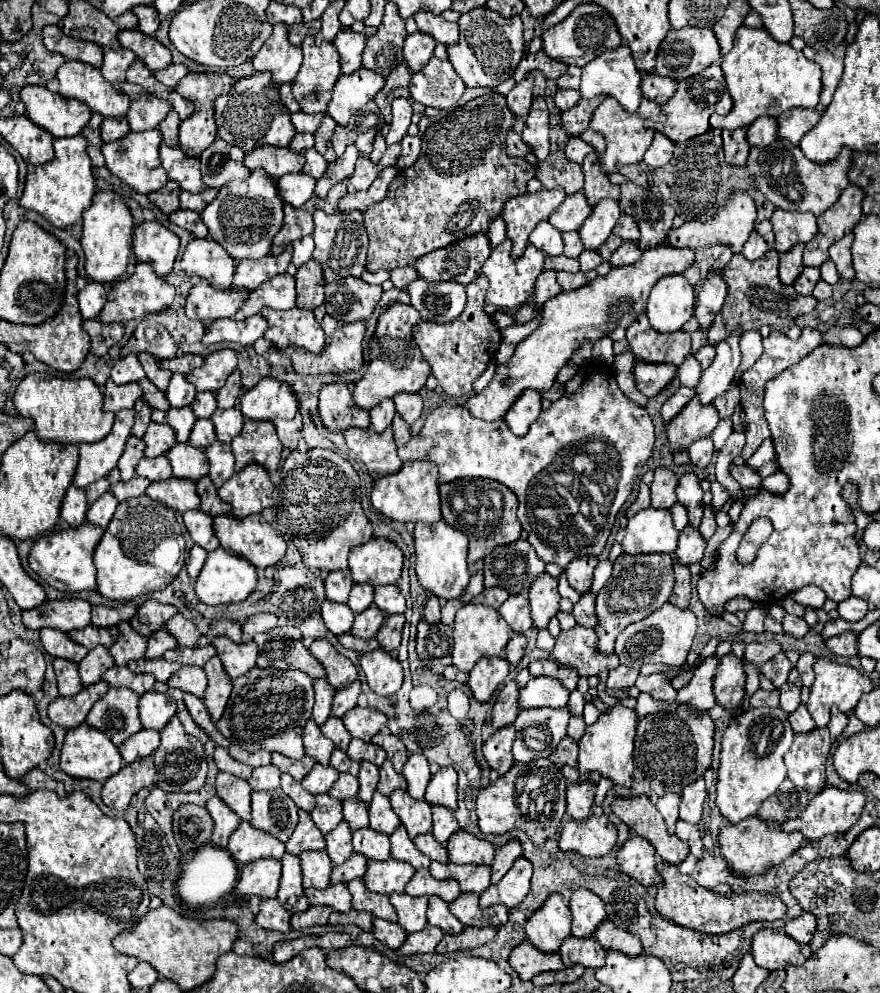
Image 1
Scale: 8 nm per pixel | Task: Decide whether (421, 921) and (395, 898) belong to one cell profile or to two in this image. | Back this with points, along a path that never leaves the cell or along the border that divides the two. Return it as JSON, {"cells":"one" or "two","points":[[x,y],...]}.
{"cells":"one","points":[[418,923]]}

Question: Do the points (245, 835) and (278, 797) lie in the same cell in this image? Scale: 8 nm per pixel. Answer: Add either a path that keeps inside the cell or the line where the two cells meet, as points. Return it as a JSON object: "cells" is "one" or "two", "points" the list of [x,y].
{"cells":"two","points":[[250,822],[253,828],[262,829],[262,831],[270,833],[271,836],[277,837],[277,840],[285,844]]}

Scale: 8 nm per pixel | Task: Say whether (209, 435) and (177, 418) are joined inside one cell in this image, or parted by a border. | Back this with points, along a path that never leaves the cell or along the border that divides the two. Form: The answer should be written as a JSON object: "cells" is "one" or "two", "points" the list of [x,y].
{"cells":"two","points":[[188,442],[192,427],[194,426],[194,423],[197,421],[197,418]]}

